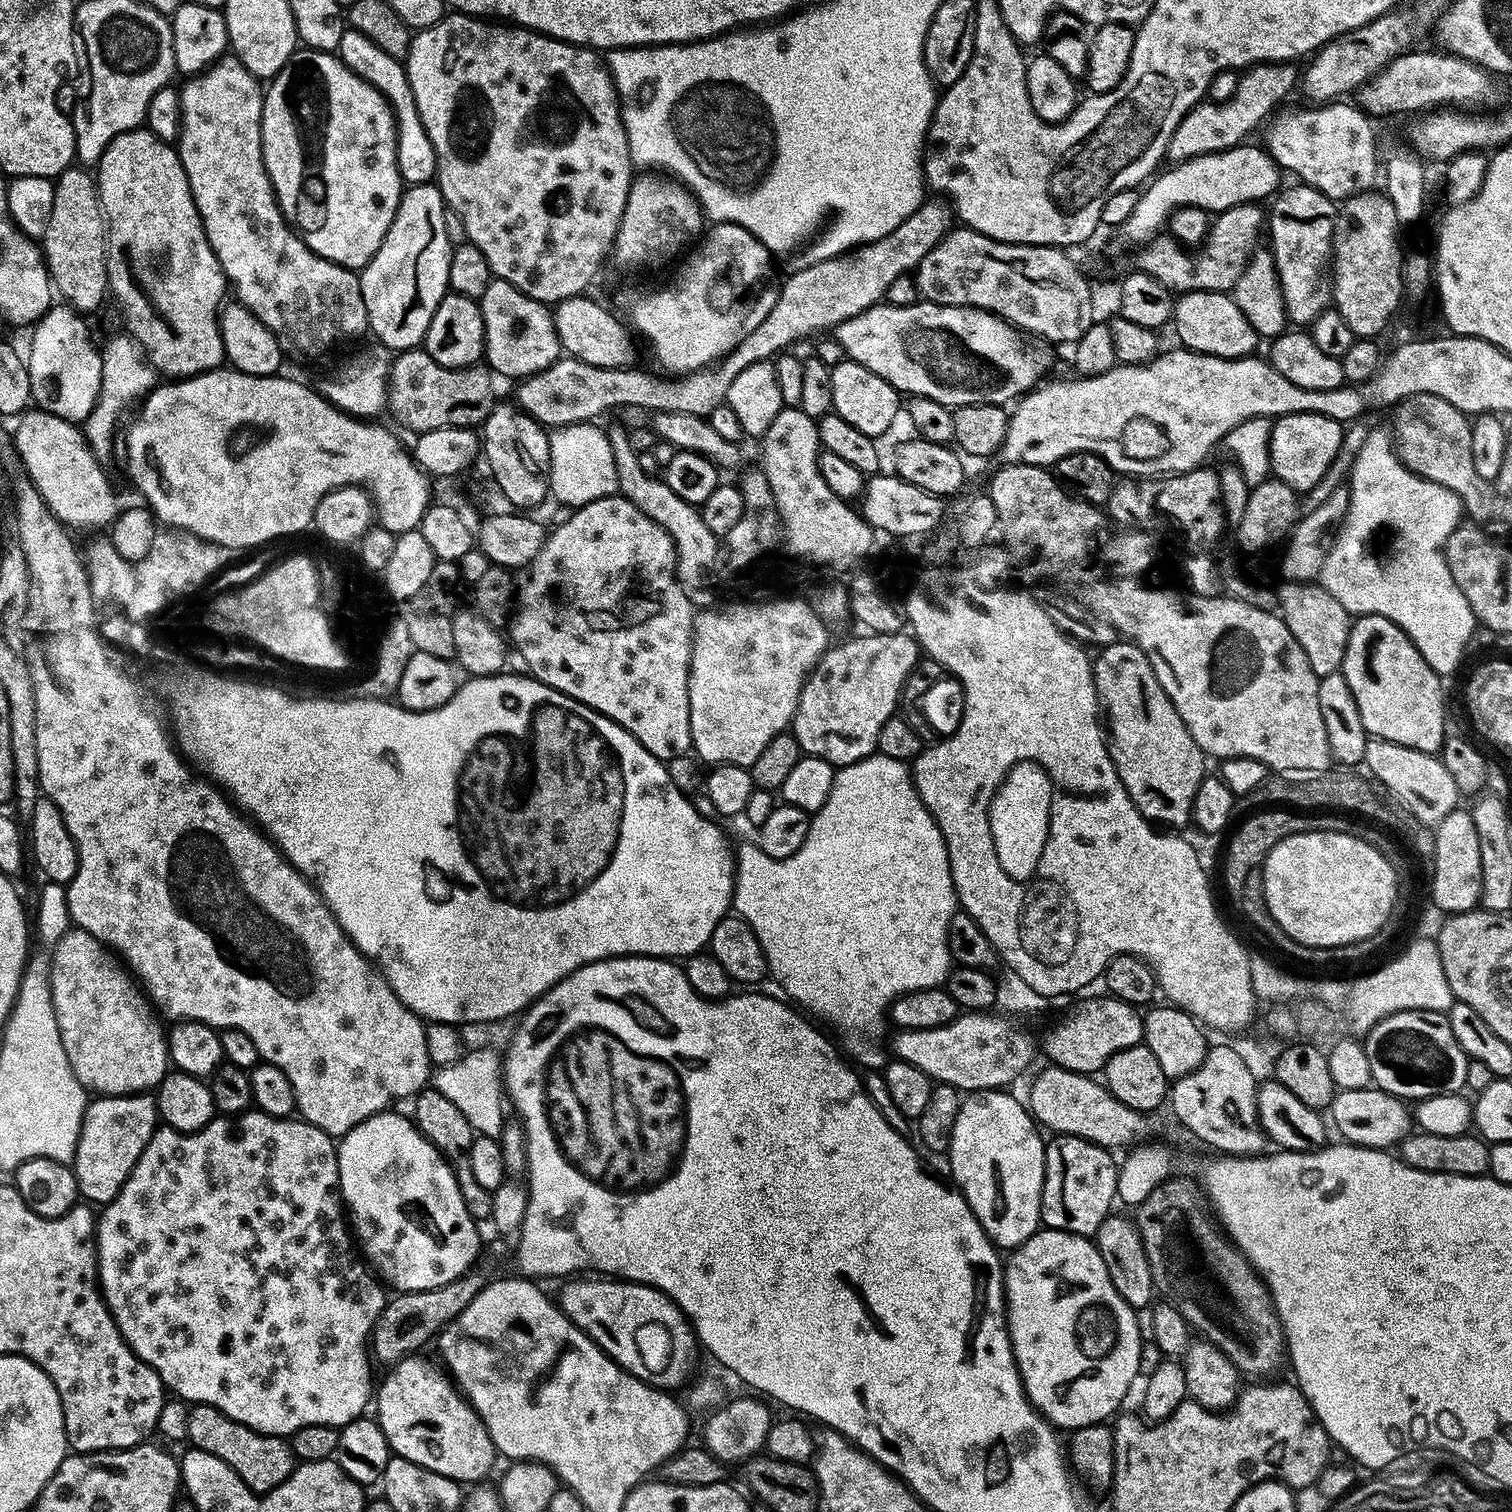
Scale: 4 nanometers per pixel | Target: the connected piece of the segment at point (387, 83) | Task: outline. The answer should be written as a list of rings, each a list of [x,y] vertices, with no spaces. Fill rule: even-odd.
[[[346,30],[341,35],[338,55],[342,63],[358,78],[362,78],[370,86],[374,86],[388,100],[396,117],[396,154],[398,156],[399,172],[405,185],[418,186],[429,184],[435,179],[437,156],[434,154],[433,143],[425,134],[421,116],[414,102],[413,91],[408,82],[408,71],[399,60],[390,58],[386,50],[378,50],[370,38],[357,32]]]

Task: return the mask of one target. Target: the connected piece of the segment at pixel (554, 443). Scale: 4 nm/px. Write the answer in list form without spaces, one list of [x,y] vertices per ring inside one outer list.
[[[595,423],[574,424],[555,429],[551,433],[551,482],[549,489],[553,499],[562,504],[570,506],[575,510],[586,505],[600,501],[604,497],[617,495],[620,491],[618,482],[618,470],[614,461],[613,447],[605,429],[598,428]]]

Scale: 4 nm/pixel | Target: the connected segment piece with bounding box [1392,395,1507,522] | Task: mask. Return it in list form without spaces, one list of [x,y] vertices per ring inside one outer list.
[[[1416,395],[1403,400],[1393,409],[1392,415],[1394,415],[1392,434],[1398,445],[1400,461],[1412,473],[1424,480],[1432,481],[1454,493],[1458,493],[1467,513],[1477,521],[1484,520],[1488,522],[1505,517],[1507,499],[1499,494],[1495,483],[1486,480],[1478,473],[1474,463],[1473,423],[1467,415],[1458,411],[1446,400],[1434,395]]]

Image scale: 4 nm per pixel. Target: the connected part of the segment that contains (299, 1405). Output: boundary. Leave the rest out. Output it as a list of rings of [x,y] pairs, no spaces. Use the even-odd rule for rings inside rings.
[[[249,1110],[235,1118],[217,1118],[211,1124],[206,1125],[201,1132],[185,1134],[175,1132],[172,1128],[164,1126],[152,1135],[151,1142],[146,1146],[142,1158],[138,1158],[138,1166],[134,1166],[134,1170],[130,1174],[126,1186],[118,1194],[118,1198],[114,1198],[114,1202],[107,1205],[99,1213],[96,1225],[96,1266],[98,1269],[98,1288],[102,1293],[102,1299],[108,1313],[114,1318],[114,1322],[118,1326],[122,1338],[127,1342],[128,1349],[142,1362],[146,1362],[146,1366],[150,1366],[159,1374],[165,1389],[171,1395],[173,1392],[174,1395],[181,1396],[184,1400],[189,1400],[189,1405],[192,1406],[205,1404],[222,1414],[226,1414],[226,1418],[230,1418],[250,1430],[261,1432],[267,1436],[278,1436],[281,1438],[291,1438],[304,1427],[330,1427],[341,1430],[355,1420],[359,1420],[360,1417],[363,1417],[368,1412],[366,1410],[367,1408],[369,1410],[374,1400],[374,1382],[372,1386],[372,1366],[374,1367],[374,1360],[370,1355],[370,1341],[373,1337],[376,1323],[382,1318],[383,1311],[388,1306],[390,1296],[384,1293],[386,1291],[385,1285],[378,1282],[377,1277],[370,1271],[369,1265],[358,1255],[358,1248],[354,1243],[353,1233],[346,1223],[346,1212],[342,1207],[342,1197],[340,1195],[339,1157],[340,1153],[337,1141],[333,1137],[327,1136],[322,1130],[318,1130],[318,1126],[305,1124],[303,1119],[300,1118],[276,1120],[274,1117],[267,1116],[267,1114],[259,1110]]]

